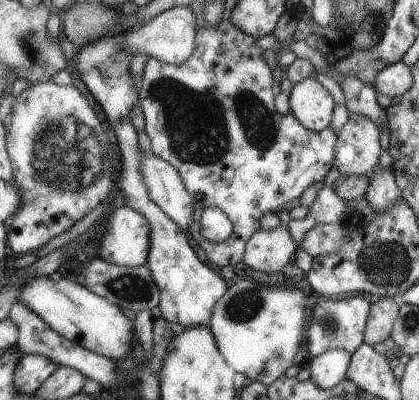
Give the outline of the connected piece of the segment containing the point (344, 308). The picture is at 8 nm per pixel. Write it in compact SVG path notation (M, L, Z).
M361 295L348 299L333 300L332 297L320 297L312 307L309 329L306 332L306 343L310 359L334 348L348 353L356 351L364 340L365 321L368 319L370 304Z

